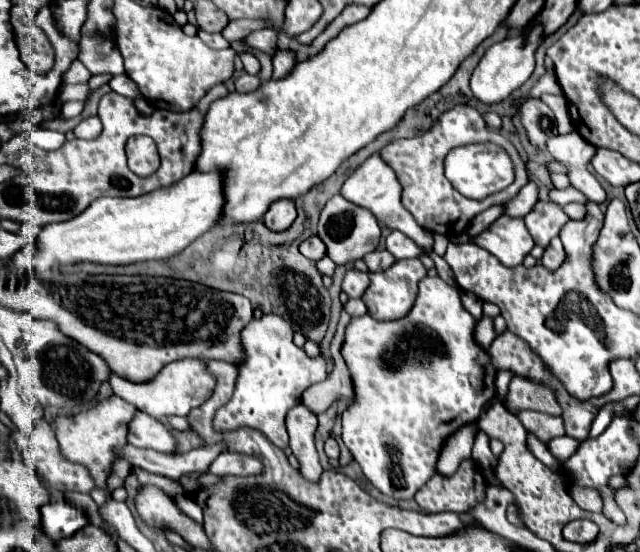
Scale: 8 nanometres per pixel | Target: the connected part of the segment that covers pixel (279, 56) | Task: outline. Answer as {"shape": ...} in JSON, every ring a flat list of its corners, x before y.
{"shape":[[276,52,274,54,274,72,272,72,272,80,280,80,284,78,292,68,294,68,294,54,292,52]]}

